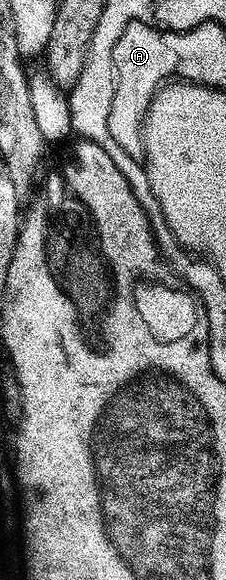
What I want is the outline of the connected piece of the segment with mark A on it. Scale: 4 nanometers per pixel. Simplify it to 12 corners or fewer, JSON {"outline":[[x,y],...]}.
{"outline":[[130,23],[113,49],[109,133],[144,158],[143,122],[176,74],[158,27]]}

